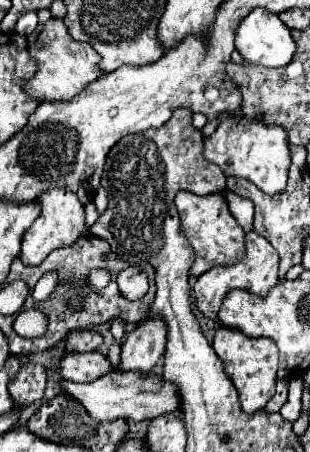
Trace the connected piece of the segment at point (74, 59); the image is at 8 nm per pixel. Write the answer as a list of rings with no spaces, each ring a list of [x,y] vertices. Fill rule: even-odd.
[[[50,18],[46,24],[38,24],[38,28],[28,36],[28,48],[38,62],[38,72],[30,82],[24,84],[24,90],[38,102],[72,100],[76,94],[80,94],[86,86],[90,86],[104,74],[98,68],[98,52],[94,52],[94,48],[90,48],[90,44],[86,42],[76,42],[68,34],[66,24],[58,18]]]

